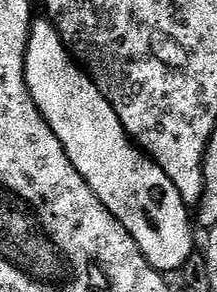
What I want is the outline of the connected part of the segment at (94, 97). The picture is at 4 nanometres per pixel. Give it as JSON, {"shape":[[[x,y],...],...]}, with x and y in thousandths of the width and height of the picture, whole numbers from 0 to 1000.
{"shape":[[[212,55],[166,58],[143,82],[115,274],[189,397],[336,548],[336,575],[373,589],[465,699],[613,808],[650,877],[737,932],[839,928],[903,853],[880,805],[885,723],[834,685],[797,616],[604,483],[502,342],[465,329],[419,257],[332,199],[253,79]]]}

